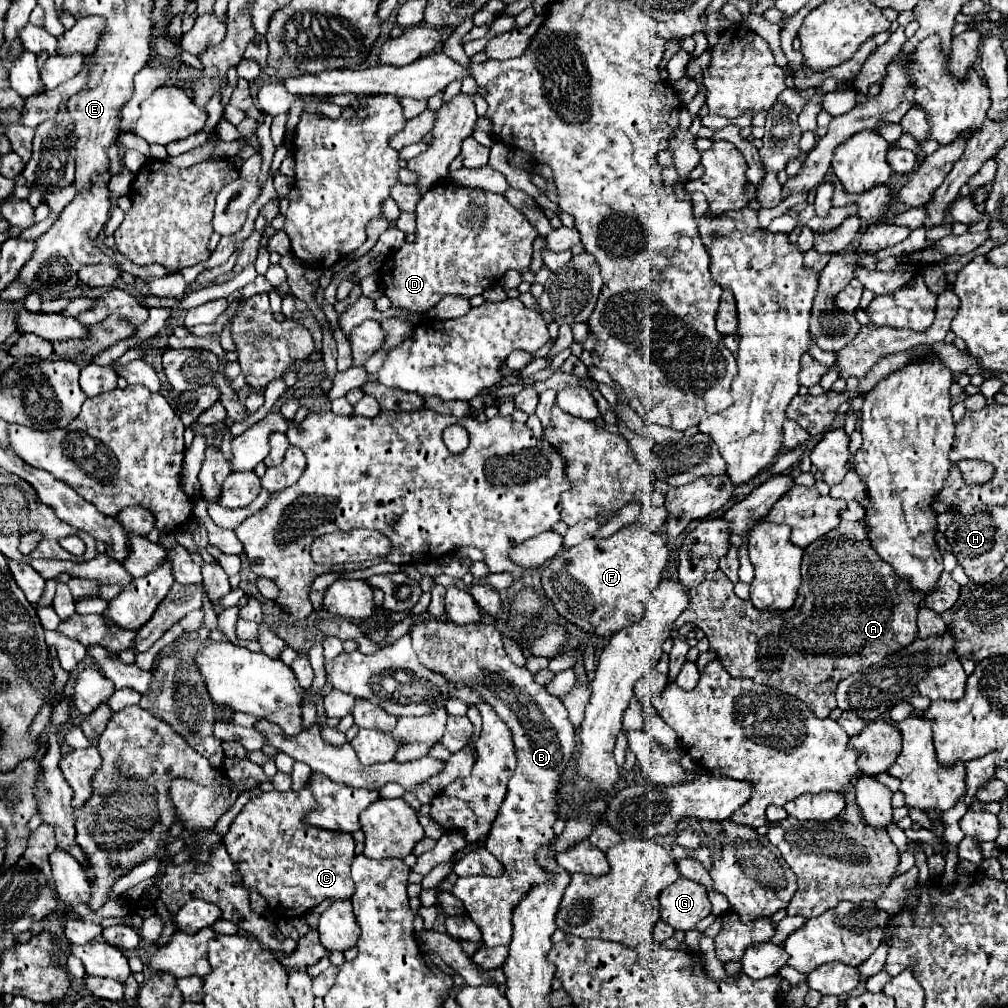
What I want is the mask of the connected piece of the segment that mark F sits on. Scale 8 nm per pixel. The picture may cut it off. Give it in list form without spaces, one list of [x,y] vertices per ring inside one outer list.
[[[622,527],[608,539],[586,539],[570,549],[558,551],[542,571],[542,587],[546,591],[546,597],[554,603],[556,611],[566,621],[580,627],[586,633],[610,637],[616,631],[642,619],[646,603],[662,579],[662,571],[668,563],[668,557],[670,553],[662,535],[648,533],[640,527]]]

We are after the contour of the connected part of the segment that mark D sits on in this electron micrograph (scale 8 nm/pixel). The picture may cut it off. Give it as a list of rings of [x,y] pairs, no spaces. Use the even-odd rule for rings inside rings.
[[[446,181],[432,187],[426,195],[422,195],[422,199],[418,201],[416,215],[416,241],[404,243],[400,249],[388,253],[382,265],[384,295],[392,301],[392,307],[396,309],[426,313],[446,295],[472,299],[474,295],[480,295],[484,289],[500,281],[508,269],[526,273],[530,267],[532,243],[538,237],[538,231],[528,223],[528,219],[518,209],[514,209],[506,201],[504,195],[490,193],[484,189],[460,187],[452,181]]]

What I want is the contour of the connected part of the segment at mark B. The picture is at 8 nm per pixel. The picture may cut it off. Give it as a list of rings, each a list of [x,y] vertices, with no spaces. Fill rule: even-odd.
[[[428,619],[416,623],[410,637],[424,667],[444,673],[448,679],[462,681],[470,689],[478,691],[510,727],[514,737],[518,765],[508,783],[508,795],[484,843],[486,849],[504,865],[504,873],[498,877],[458,877],[450,891],[464,903],[470,919],[478,925],[486,947],[510,945],[512,909],[530,887],[548,879],[548,875],[538,867],[534,855],[540,847],[556,839],[552,829],[558,819],[554,811],[556,785],[576,749],[574,727],[570,725],[562,701],[548,695],[546,689],[534,681],[534,675],[528,669],[516,667],[510,661],[502,645],[502,635],[494,625],[456,625],[452,621]]]

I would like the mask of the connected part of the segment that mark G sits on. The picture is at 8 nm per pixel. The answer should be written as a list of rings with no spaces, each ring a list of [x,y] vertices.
[[[678,877],[660,893],[660,919],[676,931],[690,931],[710,915],[708,891],[700,883]]]

